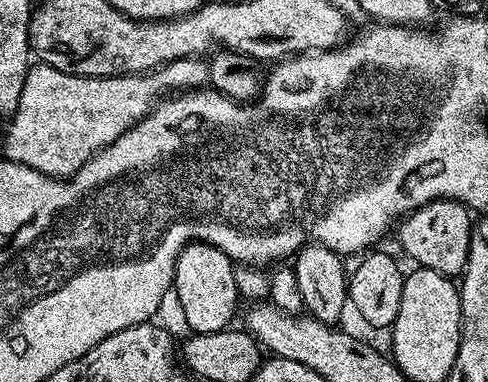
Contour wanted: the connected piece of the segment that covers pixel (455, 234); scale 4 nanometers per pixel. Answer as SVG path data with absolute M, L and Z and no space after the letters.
M429 201L414 212L406 214L396 225L396 238L403 245L403 251L407 258L414 260L421 268L431 269L440 275L454 279L461 274L466 267L468 259L468 247L470 246L470 230L472 228L472 213L461 201Z

